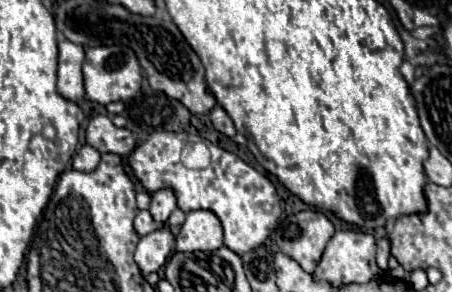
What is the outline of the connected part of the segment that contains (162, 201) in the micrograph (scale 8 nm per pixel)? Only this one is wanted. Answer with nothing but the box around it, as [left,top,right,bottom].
[149,188,177,222]

